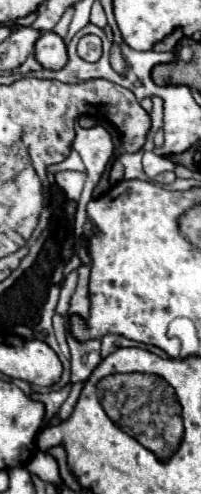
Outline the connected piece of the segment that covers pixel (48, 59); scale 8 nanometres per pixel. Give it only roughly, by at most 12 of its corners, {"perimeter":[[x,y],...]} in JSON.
{"perimeter":[[53,31],[35,43],[35,59],[45,69],[67,63],[67,47]]}

